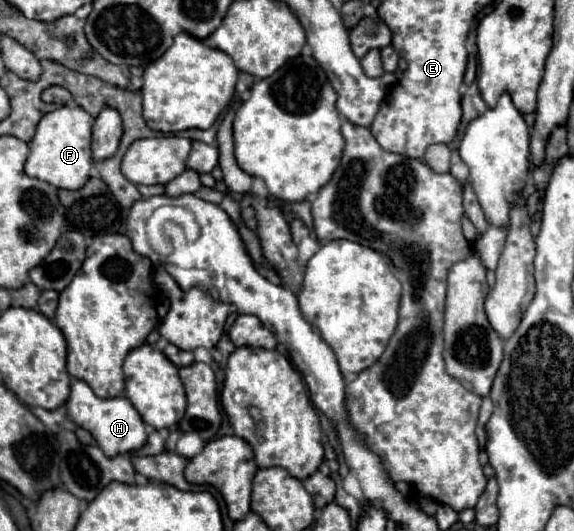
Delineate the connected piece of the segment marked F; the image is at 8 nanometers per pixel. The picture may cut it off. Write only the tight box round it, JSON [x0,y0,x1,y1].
[25,104,93,190]

